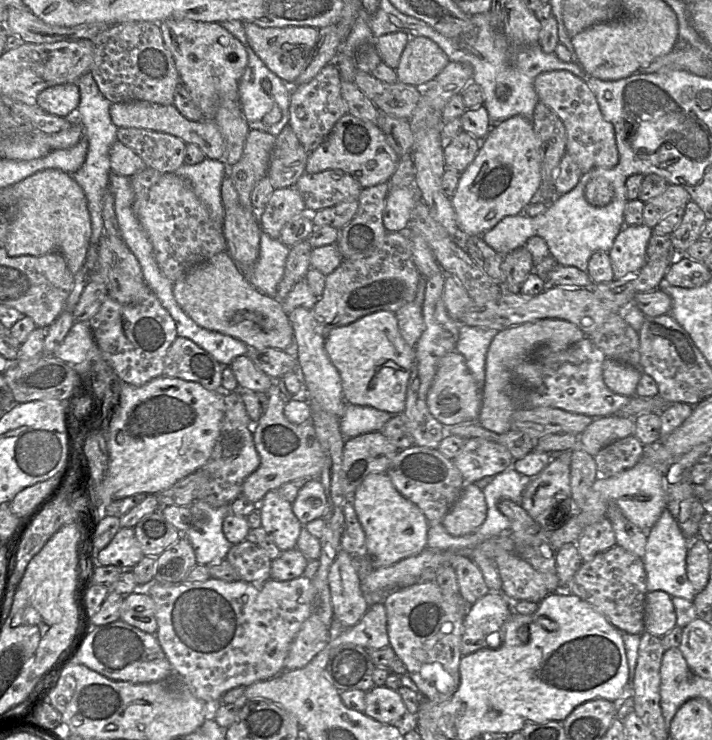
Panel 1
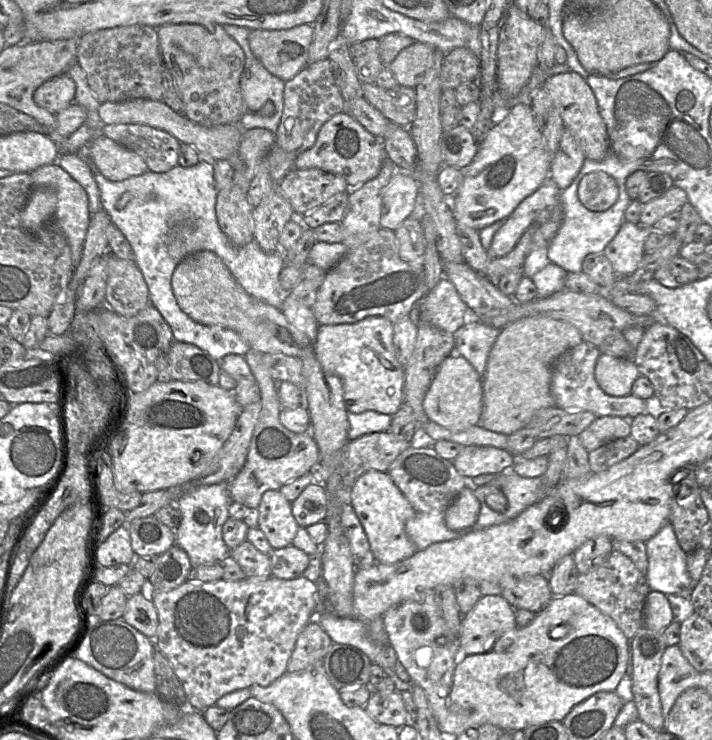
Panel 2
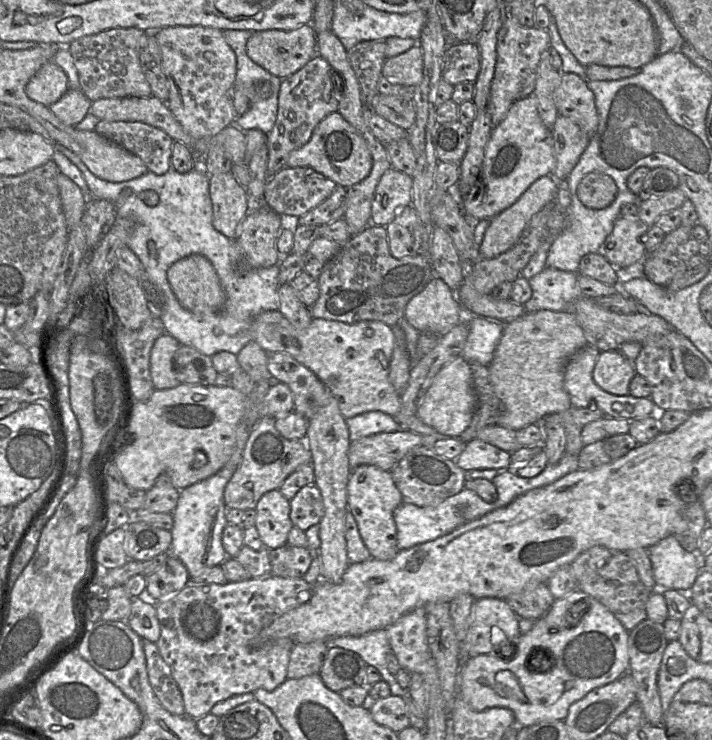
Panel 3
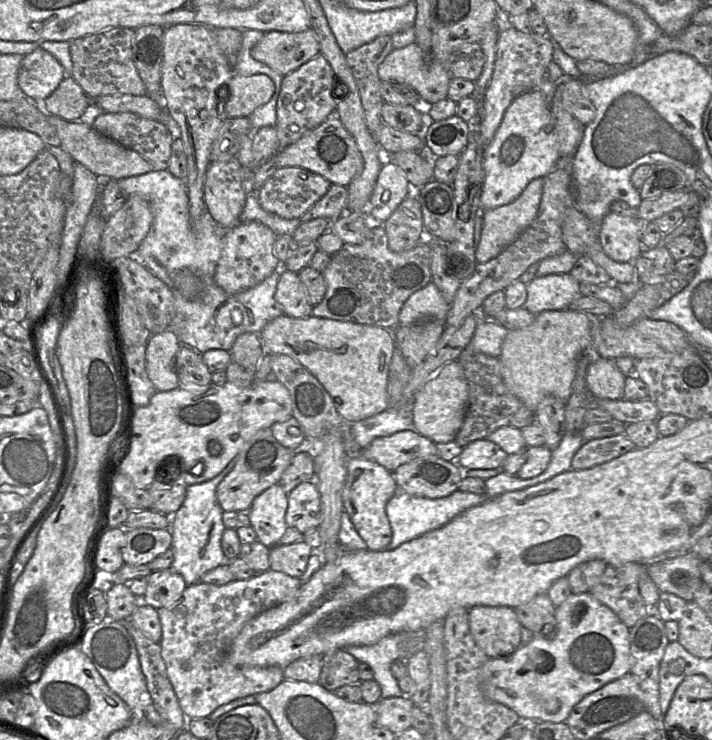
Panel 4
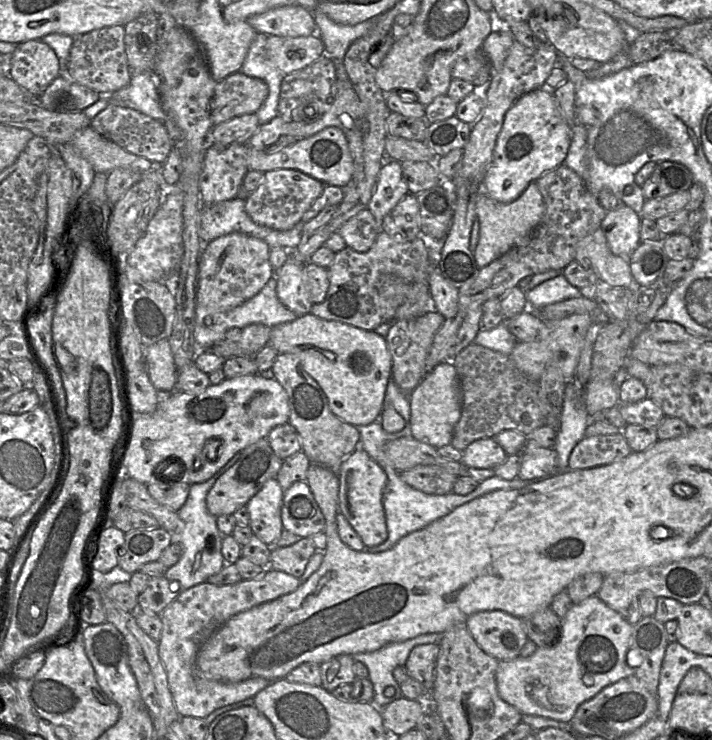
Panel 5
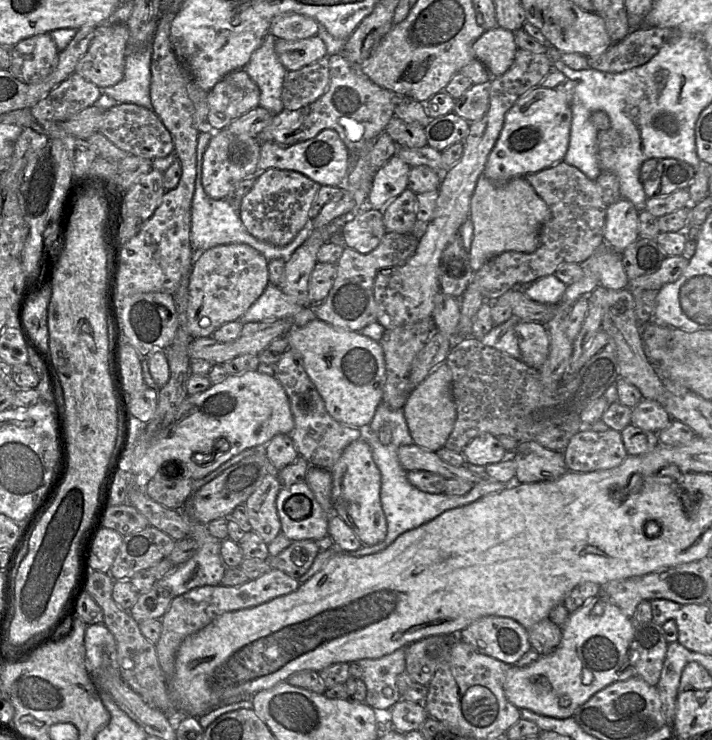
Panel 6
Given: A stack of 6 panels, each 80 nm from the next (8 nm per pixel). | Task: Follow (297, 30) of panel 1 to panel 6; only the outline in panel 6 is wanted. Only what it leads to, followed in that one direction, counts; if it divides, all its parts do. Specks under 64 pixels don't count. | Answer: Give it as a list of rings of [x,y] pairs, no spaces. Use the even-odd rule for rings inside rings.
[[[317,36],[301,40],[276,39],[275,53],[287,71],[311,65],[327,55],[324,42]]]

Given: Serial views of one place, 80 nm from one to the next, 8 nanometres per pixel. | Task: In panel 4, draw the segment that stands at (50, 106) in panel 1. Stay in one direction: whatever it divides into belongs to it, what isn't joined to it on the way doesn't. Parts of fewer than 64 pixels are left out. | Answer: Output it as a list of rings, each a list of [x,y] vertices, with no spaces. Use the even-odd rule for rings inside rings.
[[[38,47],[23,56],[18,72],[18,85],[27,96],[45,100],[65,77],[65,70],[55,57]]]

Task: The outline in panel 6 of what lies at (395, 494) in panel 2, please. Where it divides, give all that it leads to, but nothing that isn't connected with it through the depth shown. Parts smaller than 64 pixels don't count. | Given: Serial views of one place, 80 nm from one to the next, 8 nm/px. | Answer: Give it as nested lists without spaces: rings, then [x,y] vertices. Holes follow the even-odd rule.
[[[364,439],[350,443],[331,469],[331,474],[333,513],[342,518],[363,545],[382,542],[387,535],[387,521],[380,501],[381,473],[370,445]]]

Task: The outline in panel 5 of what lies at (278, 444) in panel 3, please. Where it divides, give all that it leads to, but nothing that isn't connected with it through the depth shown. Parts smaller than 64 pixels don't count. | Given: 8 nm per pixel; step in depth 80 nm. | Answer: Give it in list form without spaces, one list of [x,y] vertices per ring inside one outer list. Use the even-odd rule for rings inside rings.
[[[267,438],[246,447],[240,452],[237,462],[222,474],[209,490],[206,497],[209,513],[215,517],[231,515],[239,508],[246,506],[267,480],[276,478],[282,464],[283,460],[274,453]]]

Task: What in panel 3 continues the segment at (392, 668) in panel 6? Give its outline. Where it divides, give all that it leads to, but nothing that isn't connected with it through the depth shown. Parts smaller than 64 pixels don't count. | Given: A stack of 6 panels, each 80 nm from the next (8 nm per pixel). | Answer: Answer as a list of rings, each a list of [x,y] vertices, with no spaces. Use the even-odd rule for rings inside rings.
[[[386,629],[370,631],[359,636],[341,636],[328,642],[328,647],[337,646],[357,653],[368,665],[379,671],[381,679],[390,687],[391,695],[405,698],[408,689],[402,688],[387,667],[387,655],[391,652]]]

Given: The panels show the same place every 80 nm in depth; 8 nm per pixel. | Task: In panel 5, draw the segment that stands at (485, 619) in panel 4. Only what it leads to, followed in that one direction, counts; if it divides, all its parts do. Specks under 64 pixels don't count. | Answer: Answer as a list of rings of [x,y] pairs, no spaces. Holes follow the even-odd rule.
[[[500,610],[476,612],[468,617],[466,627],[478,646],[498,661],[518,657],[528,640],[523,620]]]

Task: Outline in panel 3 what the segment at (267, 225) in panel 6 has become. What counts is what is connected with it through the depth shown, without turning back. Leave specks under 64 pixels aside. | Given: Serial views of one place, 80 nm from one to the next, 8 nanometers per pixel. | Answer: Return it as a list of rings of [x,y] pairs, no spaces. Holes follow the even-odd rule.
[[[284,167],[265,185],[263,202],[280,215],[301,217],[324,202],[337,184],[308,167]]]

